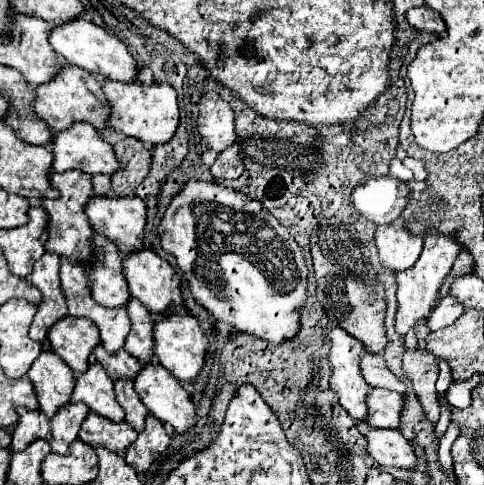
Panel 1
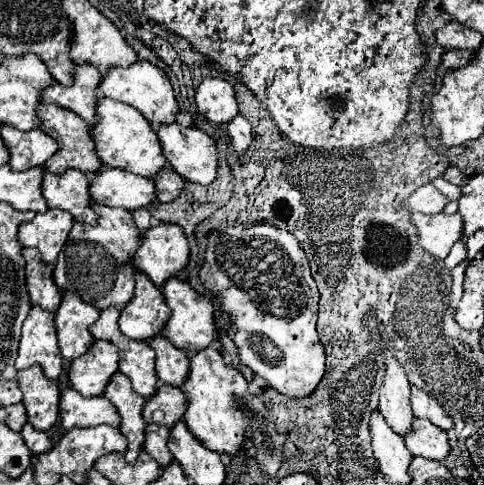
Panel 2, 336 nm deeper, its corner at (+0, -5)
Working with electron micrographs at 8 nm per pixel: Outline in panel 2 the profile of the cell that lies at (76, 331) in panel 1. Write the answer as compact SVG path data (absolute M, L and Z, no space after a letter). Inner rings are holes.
M95 340L89 352L73 360L69 368L71 386L85 398L103 394L111 374L117 372L117 362L117 348L105 340Z

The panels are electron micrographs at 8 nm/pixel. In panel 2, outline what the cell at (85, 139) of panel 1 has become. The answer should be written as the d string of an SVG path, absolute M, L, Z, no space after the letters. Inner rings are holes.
M103 166L91 176L89 194L99 204L135 210L155 200L155 186L151 178Z

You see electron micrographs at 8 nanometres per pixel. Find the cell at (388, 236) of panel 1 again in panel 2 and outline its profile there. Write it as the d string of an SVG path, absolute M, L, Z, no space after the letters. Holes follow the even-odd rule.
M411 214L411 220L417 228L419 246L433 258L445 258L451 246L461 238L463 220L459 214Z

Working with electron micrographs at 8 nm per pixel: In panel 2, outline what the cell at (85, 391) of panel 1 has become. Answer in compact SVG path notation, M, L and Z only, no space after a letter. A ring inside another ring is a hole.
M115 372L111 376L103 396L113 402L113 406L117 408L117 412L121 416L119 430L129 440L123 456L129 464L135 464L135 460L143 448L143 440L145 440L145 436L143 436L145 420L141 416L141 406L143 406L145 398L137 396L137 392L133 392L129 378L121 372Z

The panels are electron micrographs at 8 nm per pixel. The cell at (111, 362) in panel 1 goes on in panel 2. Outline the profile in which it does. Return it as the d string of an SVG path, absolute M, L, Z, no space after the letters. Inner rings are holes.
M159 386L157 392L145 400L143 418L145 422L155 422L163 426L171 426L183 420L185 412L185 394L177 386Z

